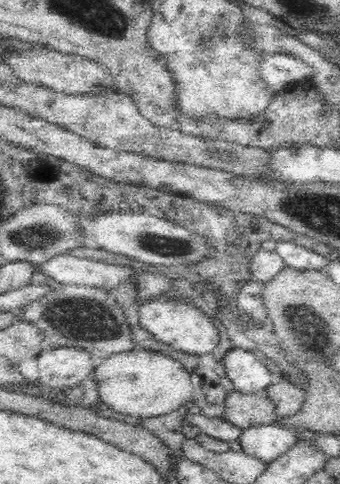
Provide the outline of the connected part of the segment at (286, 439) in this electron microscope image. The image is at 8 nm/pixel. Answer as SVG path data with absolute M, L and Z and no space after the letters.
M277 423L244 428L240 437L242 451L270 463L299 443L296 430Z

